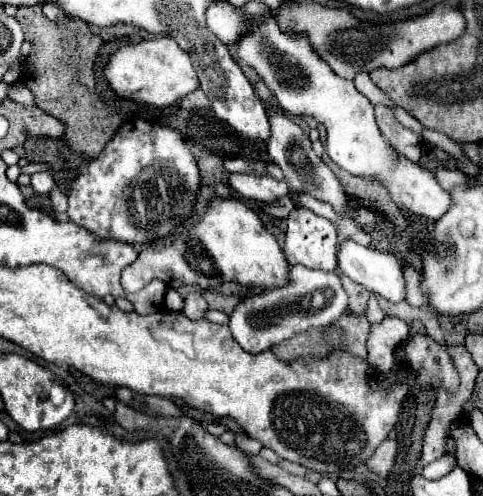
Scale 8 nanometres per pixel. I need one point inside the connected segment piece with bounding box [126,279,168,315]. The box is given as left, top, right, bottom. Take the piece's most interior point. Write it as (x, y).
(151, 298)

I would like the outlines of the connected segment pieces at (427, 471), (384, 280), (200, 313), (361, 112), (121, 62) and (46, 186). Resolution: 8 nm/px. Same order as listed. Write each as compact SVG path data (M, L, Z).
M444 455L442 459L426 465L426 467L422 469L422 475L424 475L426 479L440 479L442 475L450 473L454 467L456 467L456 457L454 457L454 455Z
M346 241L338 247L338 267L356 283L364 285L372 293L398 303L406 299L406 281L404 281L404 261L398 259L394 253L376 251L372 247L362 247L354 241Z
M192 291L184 297L184 309L182 313L186 313L188 319L202 319L204 317L204 311L208 309L204 297L198 293L198 291Z
M270 17L260 25L260 31L238 41L236 55L242 63L264 77L268 89L286 113L314 117L326 127L326 151L338 167L352 175L382 179L392 201L404 211L412 211L414 215L432 221L438 221L448 211L450 195L438 185L434 173L392 151L376 125L372 103L354 87L354 81L338 77L326 63L322 63L322 59L312 51L306 35L282 33L276 19Z
M170 37L120 47L116 53L110 55L104 67L104 77L116 95L156 107L168 107L200 85L190 63L190 55L182 51L178 43L174 43L174 39Z
M36 173L36 175L32 175L32 187L34 187L36 193L44 193L46 195L56 187L56 183L54 183L50 173Z

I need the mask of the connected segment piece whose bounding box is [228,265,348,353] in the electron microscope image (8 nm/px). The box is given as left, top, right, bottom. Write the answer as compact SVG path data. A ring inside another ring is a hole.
M292 265L290 267L290 283L286 287L278 287L278 291L262 291L260 295L244 297L234 311L230 313L230 333L238 341L238 345L248 353L266 351L298 333L306 333L310 329L320 329L334 323L348 309L348 295L342 289L340 277L336 273L322 273L306 267ZM312 291L322 291L326 297L326 305L320 311L300 311L298 305L302 297L312 295Z

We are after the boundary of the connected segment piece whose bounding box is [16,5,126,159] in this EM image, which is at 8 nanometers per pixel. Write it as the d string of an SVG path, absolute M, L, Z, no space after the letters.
M42 5L18 7L16 19L24 29L24 39L32 45L28 59L24 61L24 85L34 93L36 107L54 119L64 123L64 141L86 159L96 159L104 145L114 137L126 117L114 111L96 93L94 61L102 39L90 33L88 25L54 23L42 13Z

